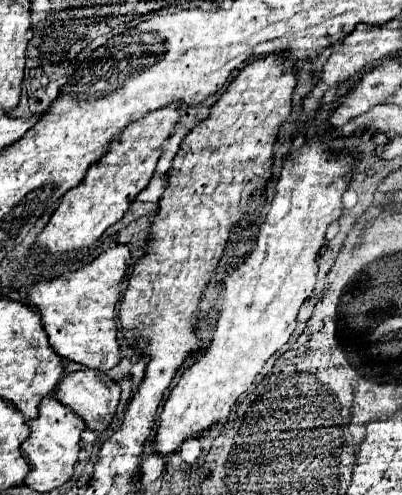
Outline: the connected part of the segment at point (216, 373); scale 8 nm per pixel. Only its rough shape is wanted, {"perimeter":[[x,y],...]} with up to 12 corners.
{"perimeter":[[318,138],[216,300],[212,346],[162,408],[154,450],[226,422],[288,342],[340,220],[352,158]]}

